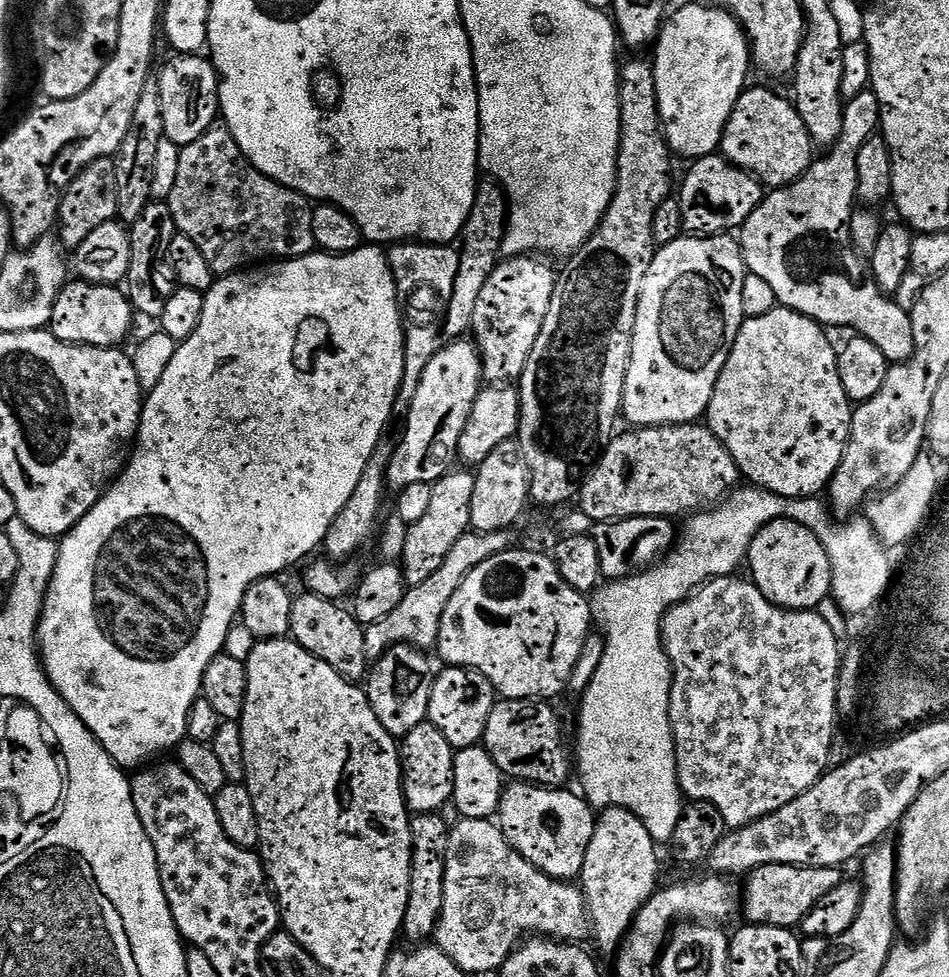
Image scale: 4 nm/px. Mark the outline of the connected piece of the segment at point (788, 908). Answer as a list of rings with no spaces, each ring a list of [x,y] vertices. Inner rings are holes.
[[[764,865],[747,877],[744,892],[744,916],[754,926],[793,929],[801,925],[811,909],[843,883],[837,868],[802,867],[794,865]]]

